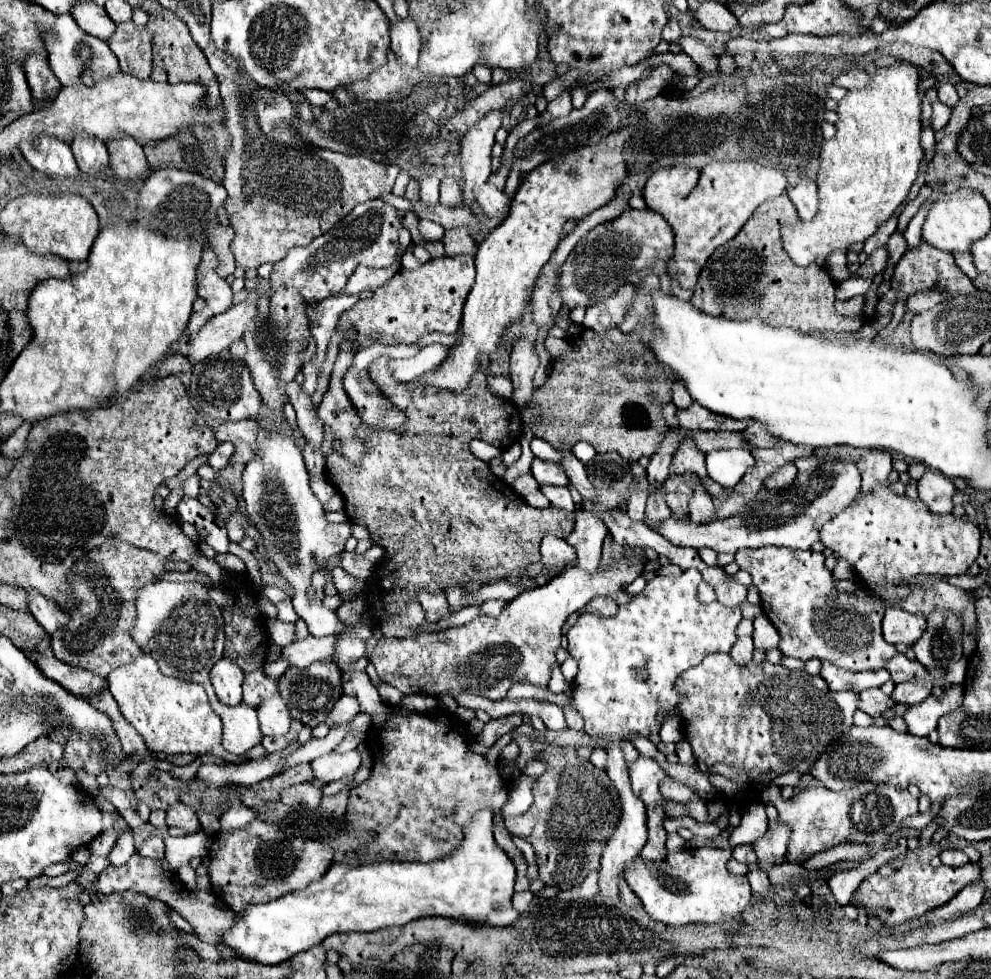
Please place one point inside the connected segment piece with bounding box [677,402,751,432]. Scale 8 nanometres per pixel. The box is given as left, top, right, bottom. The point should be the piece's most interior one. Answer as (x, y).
(695, 417)

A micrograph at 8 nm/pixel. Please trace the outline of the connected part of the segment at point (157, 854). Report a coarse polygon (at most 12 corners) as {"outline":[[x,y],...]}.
{"outline":[[151,836],[137,852],[145,858],[163,858],[163,838]]}

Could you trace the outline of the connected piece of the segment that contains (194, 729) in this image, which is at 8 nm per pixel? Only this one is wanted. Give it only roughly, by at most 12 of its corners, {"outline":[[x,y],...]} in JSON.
{"outline":[[151,656],[111,672],[109,692],[151,752],[213,754],[221,720],[203,686]]}

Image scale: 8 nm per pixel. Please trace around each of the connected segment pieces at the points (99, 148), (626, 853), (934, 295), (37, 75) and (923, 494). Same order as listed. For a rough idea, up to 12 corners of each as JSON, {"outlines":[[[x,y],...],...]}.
{"outlines":[[[75,136],[71,150],[85,174],[105,172],[109,154],[101,140]],[[644,804],[629,810],[601,856],[599,896],[619,898],[619,878],[648,836]],[[939,290],[913,294],[905,300],[911,314],[931,310],[945,298]],[[41,56],[25,60],[33,98],[59,94],[61,84]],[[927,470],[919,500],[935,514],[951,514],[951,480]]]}

